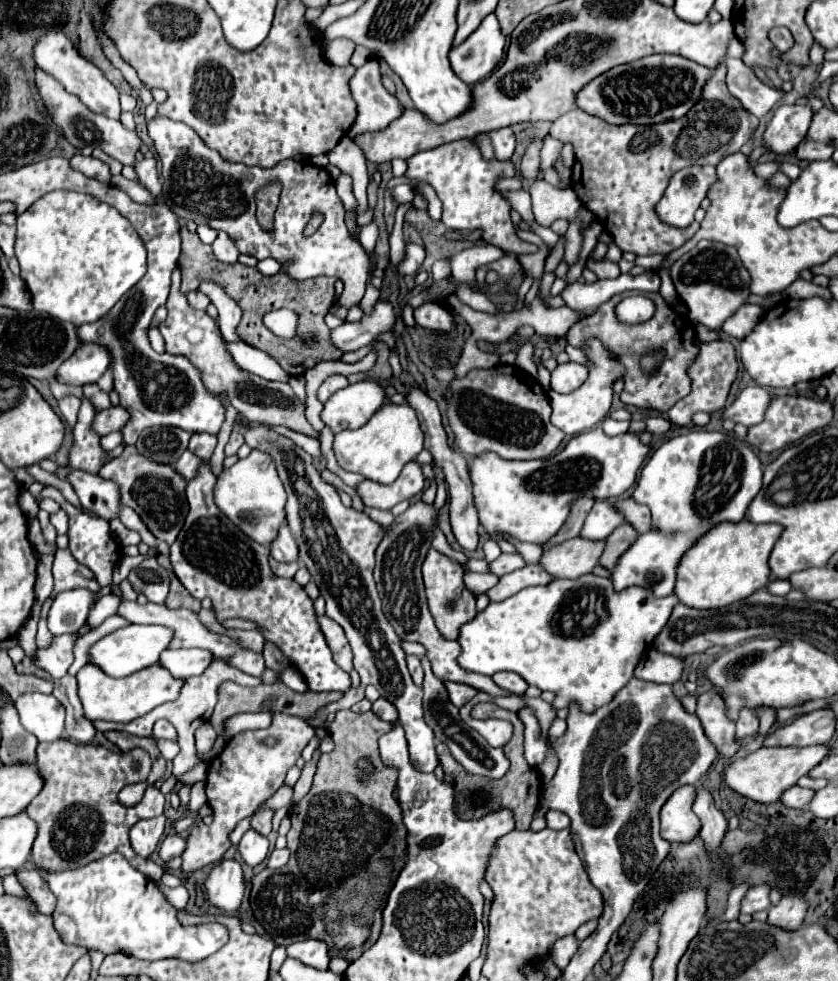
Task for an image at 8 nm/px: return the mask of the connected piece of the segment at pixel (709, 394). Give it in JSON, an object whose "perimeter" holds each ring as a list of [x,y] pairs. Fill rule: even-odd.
{"perimeter":[[[715,341],[715,343],[701,345],[699,355],[695,357],[695,361],[687,369],[687,375],[691,379],[691,393],[687,397],[683,397],[681,401],[677,401],[667,411],[671,423],[675,423],[679,427],[691,427],[693,425],[691,417],[695,413],[699,413],[699,411],[713,413],[713,411],[723,409],[725,407],[725,399],[727,399],[729,389],[731,389],[731,383],[737,377],[737,369],[739,369],[739,365],[737,365],[737,359],[735,359],[735,347],[731,343]]]}

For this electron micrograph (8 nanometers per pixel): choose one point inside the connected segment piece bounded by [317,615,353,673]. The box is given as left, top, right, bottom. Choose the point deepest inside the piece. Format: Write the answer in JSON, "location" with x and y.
{"location":[335,636]}

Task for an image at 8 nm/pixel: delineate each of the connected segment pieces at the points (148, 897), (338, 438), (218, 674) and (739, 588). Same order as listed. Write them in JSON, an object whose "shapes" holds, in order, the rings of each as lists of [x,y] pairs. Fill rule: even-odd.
{"shapes":[[[[111,853],[97,861],[91,861],[85,867],[61,873],[39,871],[39,875],[47,881],[51,893],[57,897],[57,905],[53,911],[53,923],[65,943],[83,945],[87,949],[97,949],[105,955],[123,951],[125,955],[133,955],[135,959],[183,959],[183,961],[199,961],[215,953],[223,943],[227,943],[227,929],[217,923],[199,925],[199,927],[183,927],[177,921],[177,909],[165,901],[157,885],[147,879],[143,873],[135,871],[123,855]]],[[[409,403],[383,405],[363,427],[337,433],[333,439],[333,453],[339,467],[359,473],[377,483],[393,483],[399,477],[403,465],[413,461],[421,453],[421,449],[423,431],[419,427],[417,413]]],[[[215,659],[199,677],[187,677],[187,679],[185,679],[185,685],[183,685],[183,689],[181,689],[181,695],[179,695],[175,701],[165,703],[165,705],[161,705],[161,707],[155,707],[153,711],[149,711],[147,715],[143,715],[143,717],[139,717],[139,719],[135,719],[135,721],[131,721],[131,723],[95,721],[93,725],[97,727],[99,733],[117,730],[133,733],[133,735],[139,735],[139,737],[149,737],[149,735],[151,735],[151,729],[153,729],[153,723],[155,723],[157,719],[161,719],[161,717],[165,717],[167,721],[173,723],[173,727],[175,727],[177,733],[179,733],[179,747],[181,747],[181,751],[179,751],[179,755],[173,759],[173,775],[181,775],[181,773],[189,771],[193,765],[199,763],[199,759],[197,759],[197,755],[195,755],[195,739],[193,739],[191,735],[195,733],[195,729],[197,729],[201,723],[209,721],[209,717],[211,717],[211,713],[213,713],[213,709],[215,709],[215,703],[217,703],[217,687],[219,687],[223,681],[235,681],[235,683],[245,685],[245,687],[255,687],[255,685],[261,683],[261,679],[243,673],[243,671],[239,671],[237,667],[233,667],[233,665],[229,665],[229,663],[221,661],[221,659]]],[[[721,523],[705,533],[681,559],[677,571],[677,585],[675,595],[679,601],[693,609],[721,609],[735,601],[747,599],[761,587],[769,583],[769,553],[781,535],[783,527],[773,523]]]]}

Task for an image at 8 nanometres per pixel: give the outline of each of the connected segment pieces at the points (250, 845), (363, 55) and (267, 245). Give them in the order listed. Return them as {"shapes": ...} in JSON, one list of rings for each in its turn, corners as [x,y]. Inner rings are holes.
{"shapes":[[[[247,831],[243,835],[243,839],[239,841],[239,855],[243,859],[243,863],[247,863],[249,867],[259,865],[269,851],[269,841],[263,835],[255,835],[255,831]]],[[[357,45],[350,62],[353,66],[359,68],[363,66],[369,59],[371,59],[372,56],[371,51],[369,51],[367,48]]],[[[167,117],[149,121],[149,137],[153,139],[163,163],[163,203],[167,203],[177,217],[225,231],[245,255],[253,255],[255,259],[277,259],[281,263],[281,271],[295,281],[319,275],[339,277],[345,283],[343,307],[351,309],[353,305],[359,305],[371,277],[371,261],[365,249],[351,237],[335,183],[325,169],[305,161],[297,163],[293,159],[285,159],[271,169],[229,163],[217,151],[211,151],[191,127]],[[275,179],[281,181],[283,191],[275,211],[275,231],[269,233],[257,223],[255,191]],[[313,211],[321,211],[325,221],[311,237],[303,237],[303,229]]]]}

